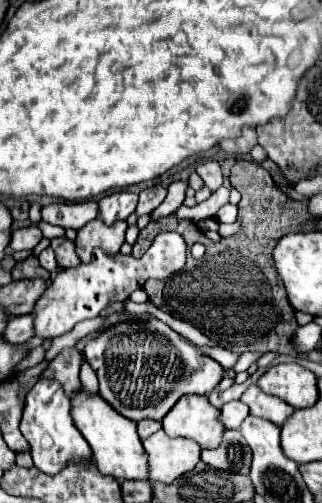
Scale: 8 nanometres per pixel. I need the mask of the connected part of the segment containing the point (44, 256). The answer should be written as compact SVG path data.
M48 247L48 249L44 249L40 255L38 255L38 259L40 259L40 265L46 269L46 271L56 271L58 269L58 265L56 265L56 257L54 257L54 251L52 251L52 247Z

